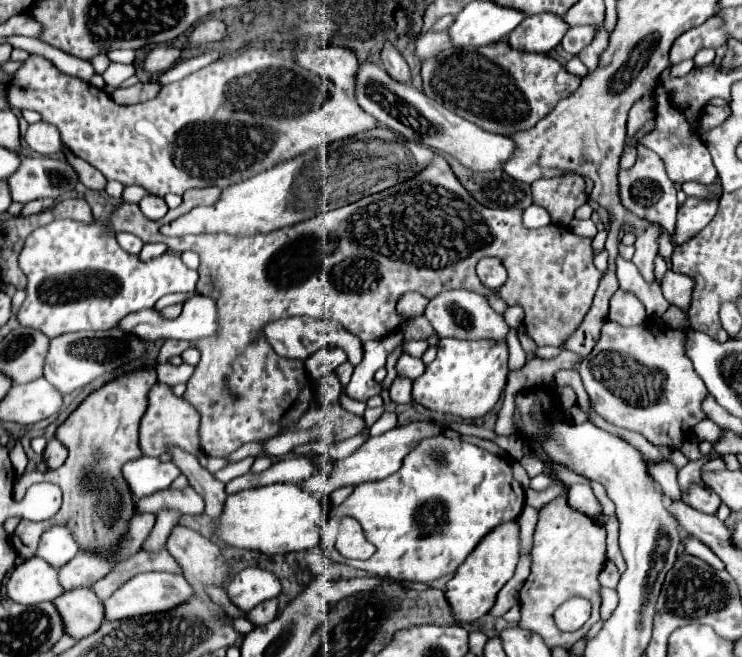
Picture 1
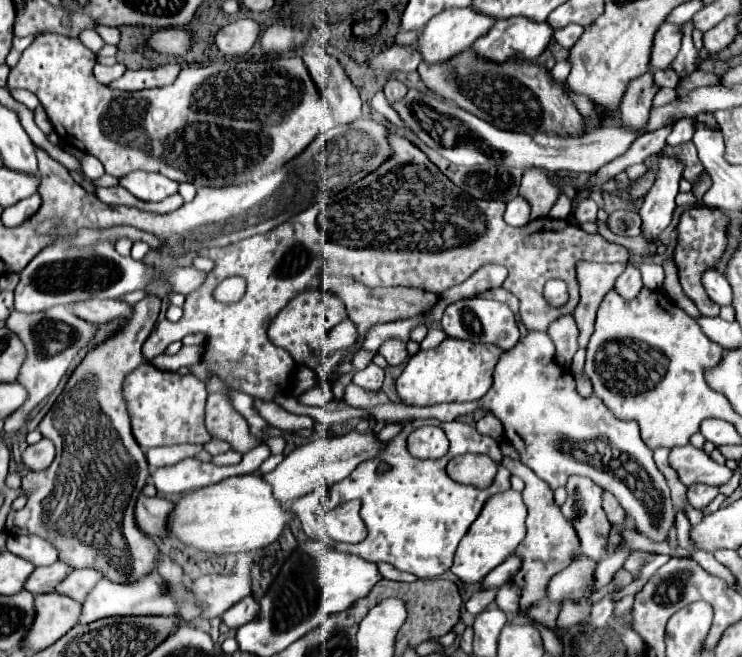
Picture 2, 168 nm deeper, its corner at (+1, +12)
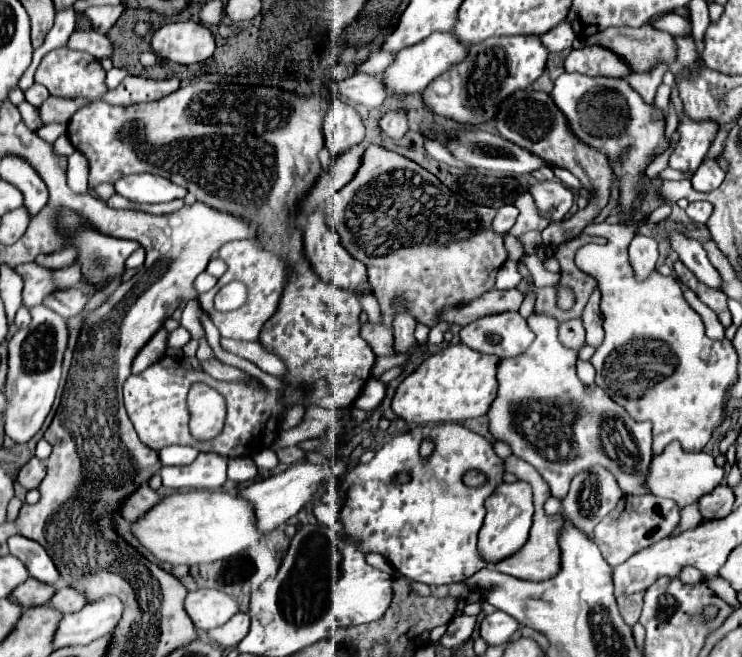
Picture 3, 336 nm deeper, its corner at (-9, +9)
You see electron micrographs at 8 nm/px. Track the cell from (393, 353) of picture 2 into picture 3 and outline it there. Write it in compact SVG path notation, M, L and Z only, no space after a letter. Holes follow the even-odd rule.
M402 309L398 313L400 315L394 317L394 353L402 355L402 353L410 353L418 345L414 337L416 319L406 315Z

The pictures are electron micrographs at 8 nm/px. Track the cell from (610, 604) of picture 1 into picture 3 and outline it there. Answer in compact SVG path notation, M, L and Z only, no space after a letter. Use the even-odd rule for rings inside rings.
M696 505L684 507L684 509L680 511L680 515L682 515L682 521L680 521L680 525L678 525L678 531L674 531L674 535L680 535L682 531L686 531L686 529L690 529L690 527L696 527L696 525L702 521Z

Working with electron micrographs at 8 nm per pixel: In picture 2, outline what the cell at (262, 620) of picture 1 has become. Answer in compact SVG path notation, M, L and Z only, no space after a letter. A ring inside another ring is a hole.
M248 596L248 598L244 598L244 600L240 600L238 604L234 604L228 612L224 612L224 616L222 616L222 622L230 628L230 630L236 630L236 628L240 628L242 624L248 624L250 620L254 620L256 618L256 614L258 614L258 602L252 598L252 596Z

